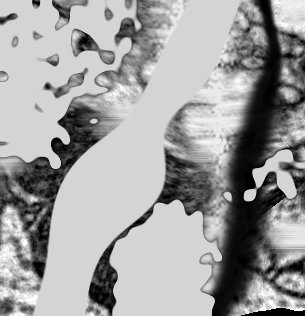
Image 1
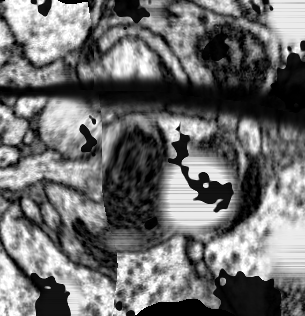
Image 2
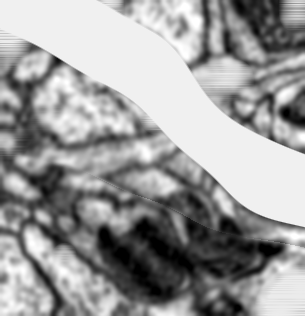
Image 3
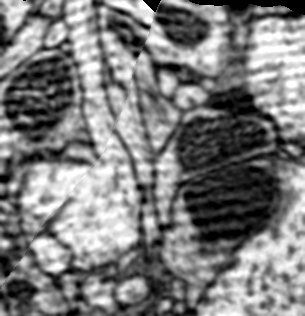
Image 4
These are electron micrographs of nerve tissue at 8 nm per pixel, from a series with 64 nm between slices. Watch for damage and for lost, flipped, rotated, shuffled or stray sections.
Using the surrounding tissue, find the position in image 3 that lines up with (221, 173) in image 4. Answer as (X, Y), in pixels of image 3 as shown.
(177, 253)

